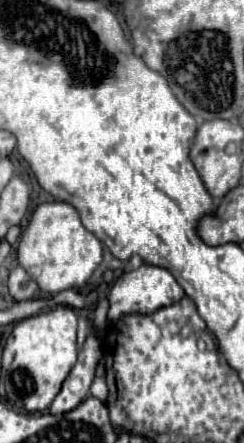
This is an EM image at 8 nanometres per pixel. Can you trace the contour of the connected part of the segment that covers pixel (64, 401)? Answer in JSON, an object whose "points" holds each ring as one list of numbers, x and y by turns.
{"points":[[89,335,85,345,81,347,81,355,73,367,73,371,69,373,69,377,63,383,61,393,57,395,57,399,51,403,49,411,53,415,63,415,73,411,79,403,83,403,89,395,91,383,95,379,95,367,97,367,97,351,101,351,99,341]]}

